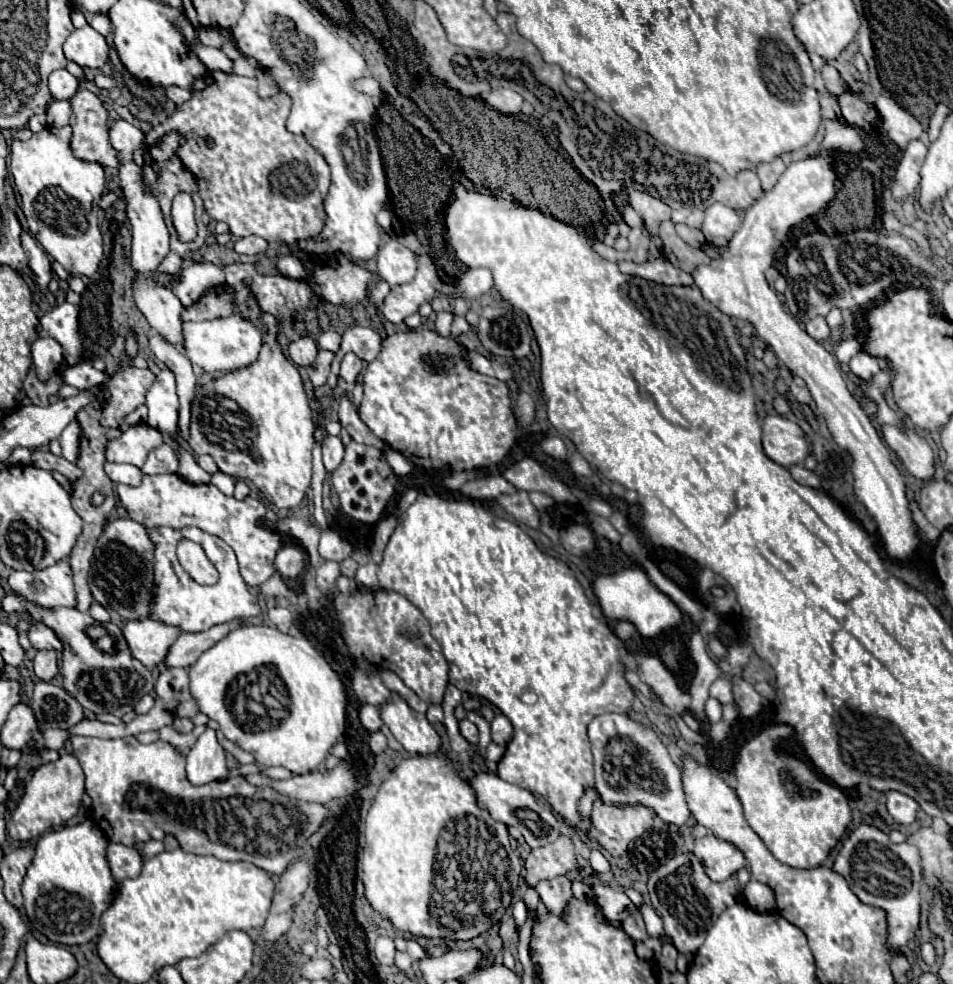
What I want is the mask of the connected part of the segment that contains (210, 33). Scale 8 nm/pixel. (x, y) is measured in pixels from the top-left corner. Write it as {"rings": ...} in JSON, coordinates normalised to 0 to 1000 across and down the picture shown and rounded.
{"rings":[[[210,28],[208,30],[208,37],[210,37],[210,43],[216,45],[216,47],[225,47],[225,49],[231,49],[239,37],[231,30],[225,30],[225,28]]]}

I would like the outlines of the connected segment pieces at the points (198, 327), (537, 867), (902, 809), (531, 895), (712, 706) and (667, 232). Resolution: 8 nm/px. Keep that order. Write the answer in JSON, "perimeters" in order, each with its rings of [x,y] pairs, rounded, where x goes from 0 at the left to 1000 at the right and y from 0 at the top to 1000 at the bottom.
{"perimeters":[[[[250,319],[220,327],[195,327],[191,329],[191,341],[193,341],[193,360],[197,362],[197,366],[218,380],[241,378],[260,372],[271,364],[275,352],[273,333],[262,325],[254,325]]],[[[588,850],[583,856],[569,862],[560,862],[552,872],[552,898],[562,900],[567,894],[583,892],[604,884],[602,858],[596,850]]],[[[934,803],[934,805],[930,805],[930,819],[942,837],[957,837],[961,833],[963,817],[955,809]]],[[[554,902],[554,904],[552,904],[550,917],[552,917],[552,923],[554,923],[554,927],[556,927],[560,939],[562,939],[562,925],[565,925],[565,919],[567,919],[567,911],[562,909],[560,902]]],[[[743,709],[743,713],[741,713],[741,728],[743,728],[745,734],[756,734],[758,732],[758,717],[756,717],[753,711]]],[[[703,224],[693,228],[690,238],[695,242],[695,260],[701,262],[709,272],[718,276],[728,276],[732,268],[745,268],[745,262],[735,252],[724,252],[716,242],[711,242]]]]}

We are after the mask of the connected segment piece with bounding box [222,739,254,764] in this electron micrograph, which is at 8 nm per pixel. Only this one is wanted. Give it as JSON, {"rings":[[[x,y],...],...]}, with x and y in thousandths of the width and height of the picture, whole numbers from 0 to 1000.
{"rings":[[[235,751],[233,753],[233,758],[237,763],[242,764],[243,767],[248,770],[248,772],[252,776],[261,776],[267,774],[267,770],[264,766],[254,762],[244,754],[241,754],[240,752]]]}

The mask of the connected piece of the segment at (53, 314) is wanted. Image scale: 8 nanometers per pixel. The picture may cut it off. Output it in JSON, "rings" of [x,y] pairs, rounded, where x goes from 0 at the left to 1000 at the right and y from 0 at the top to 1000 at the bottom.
{"rings":[[[73,307],[59,311],[42,323],[42,333],[46,339],[55,341],[67,354],[67,364],[71,372],[78,372],[86,360],[86,348],[82,341],[82,315]]]}

